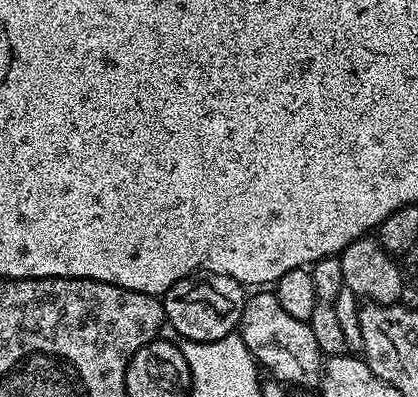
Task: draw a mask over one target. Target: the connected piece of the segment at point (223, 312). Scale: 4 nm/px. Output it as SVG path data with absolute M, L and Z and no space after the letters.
M202 271L185 277L176 282L168 294L169 328L171 325L178 329L182 325L181 336L192 343L224 339L239 328L247 300L247 286L228 275Z

